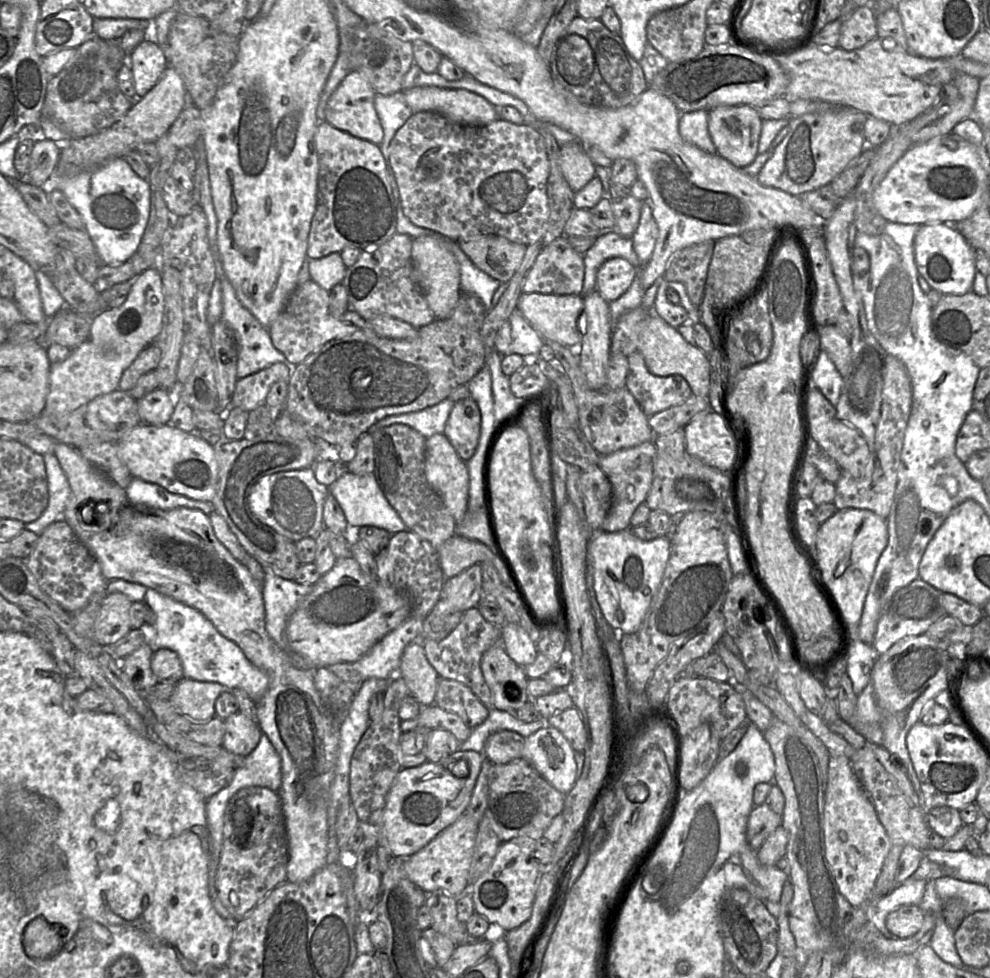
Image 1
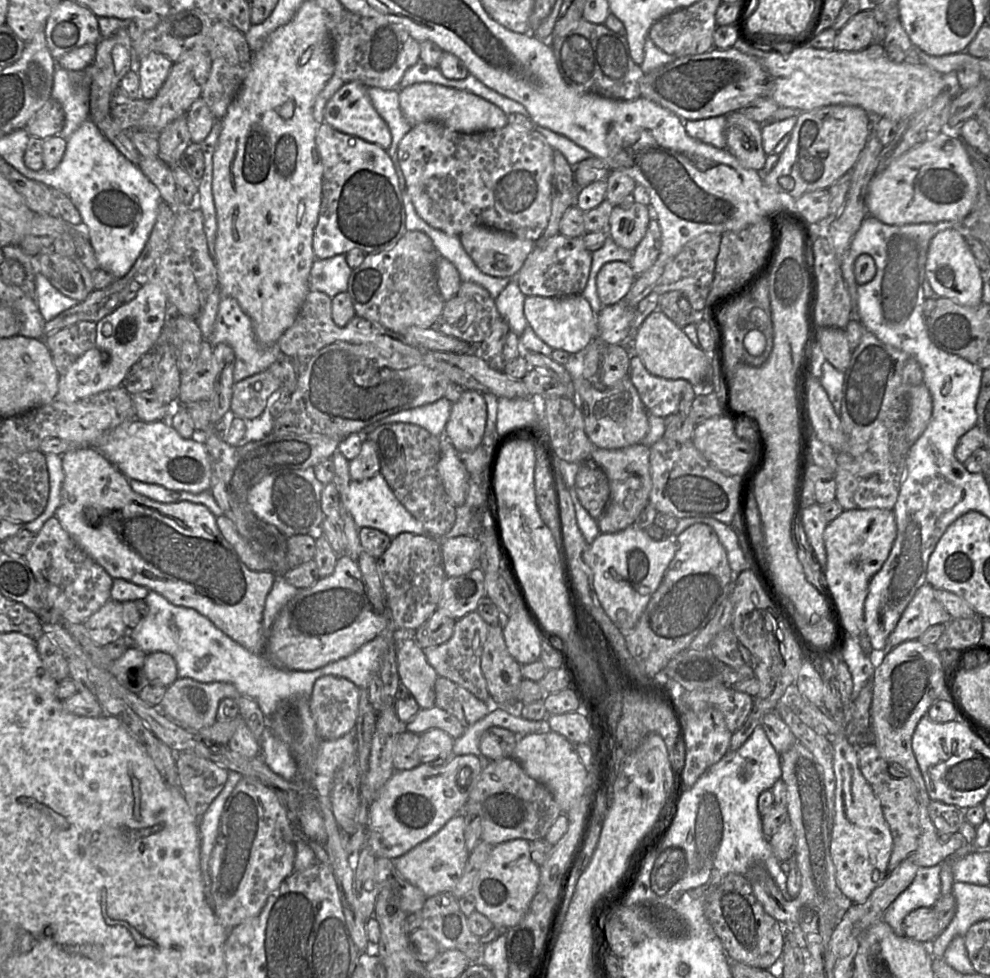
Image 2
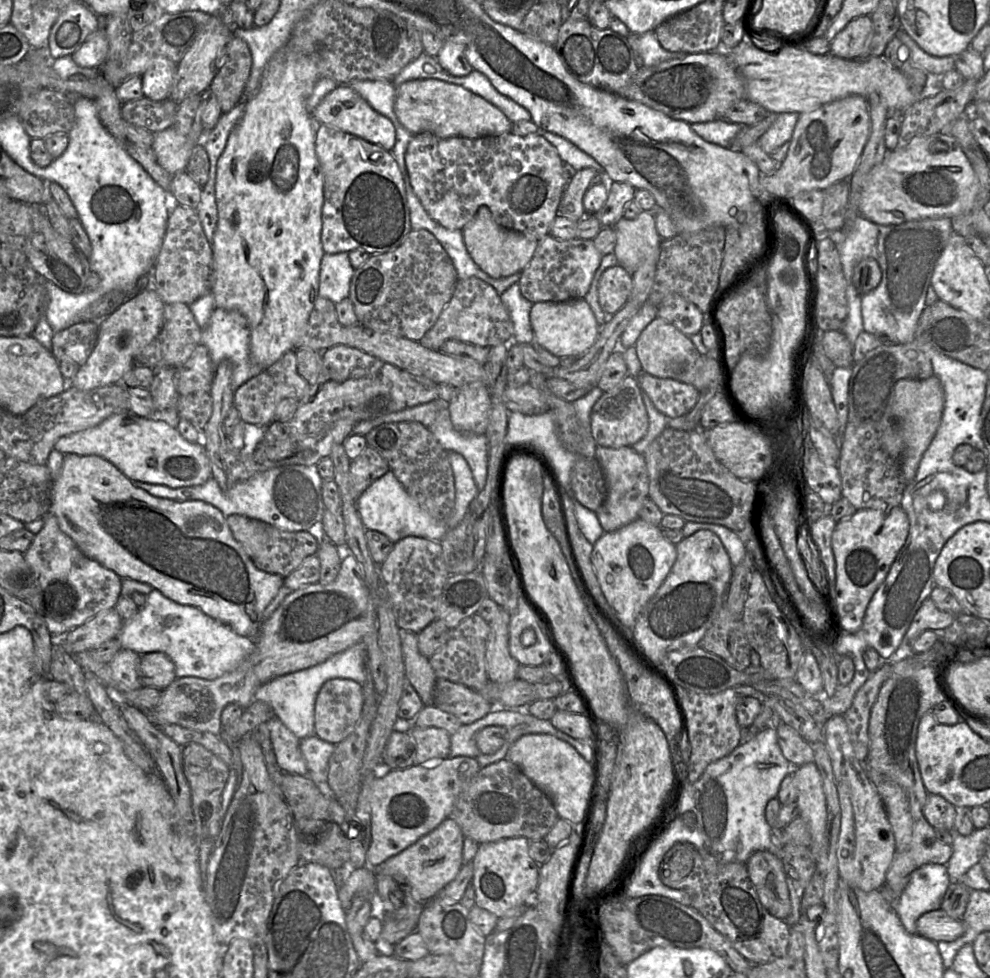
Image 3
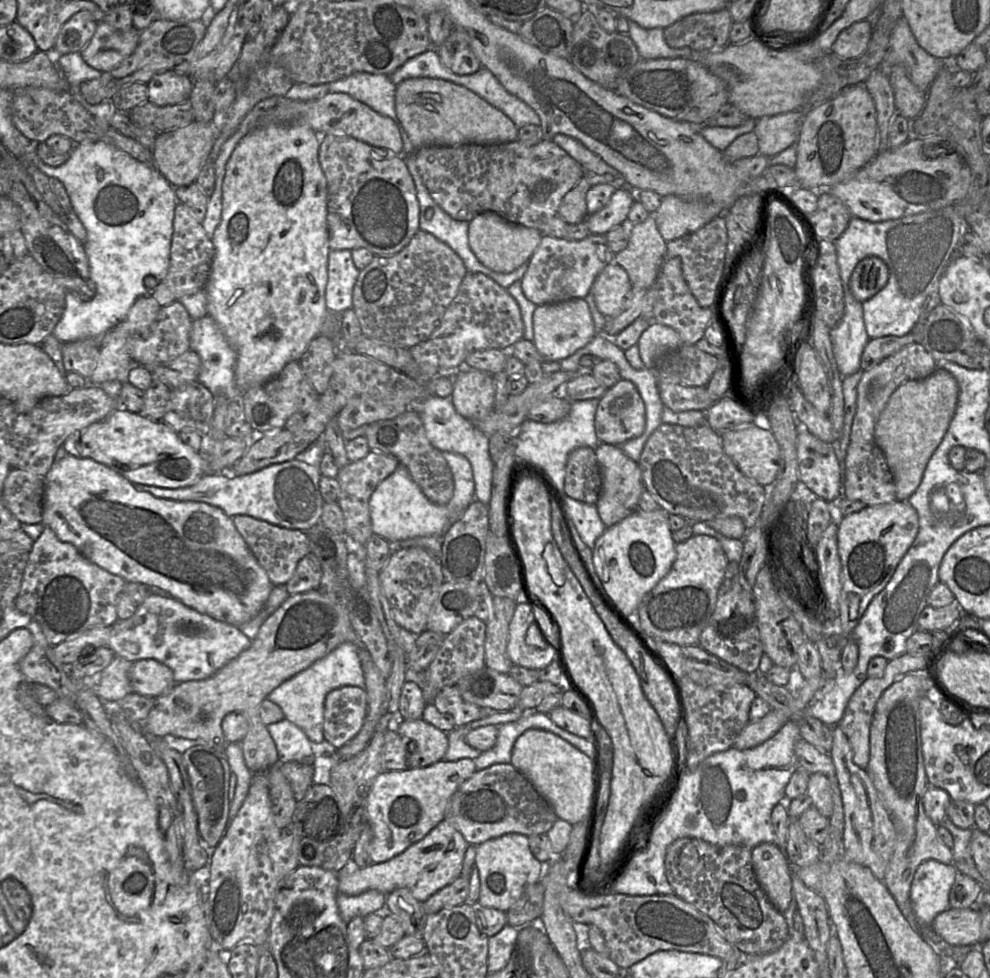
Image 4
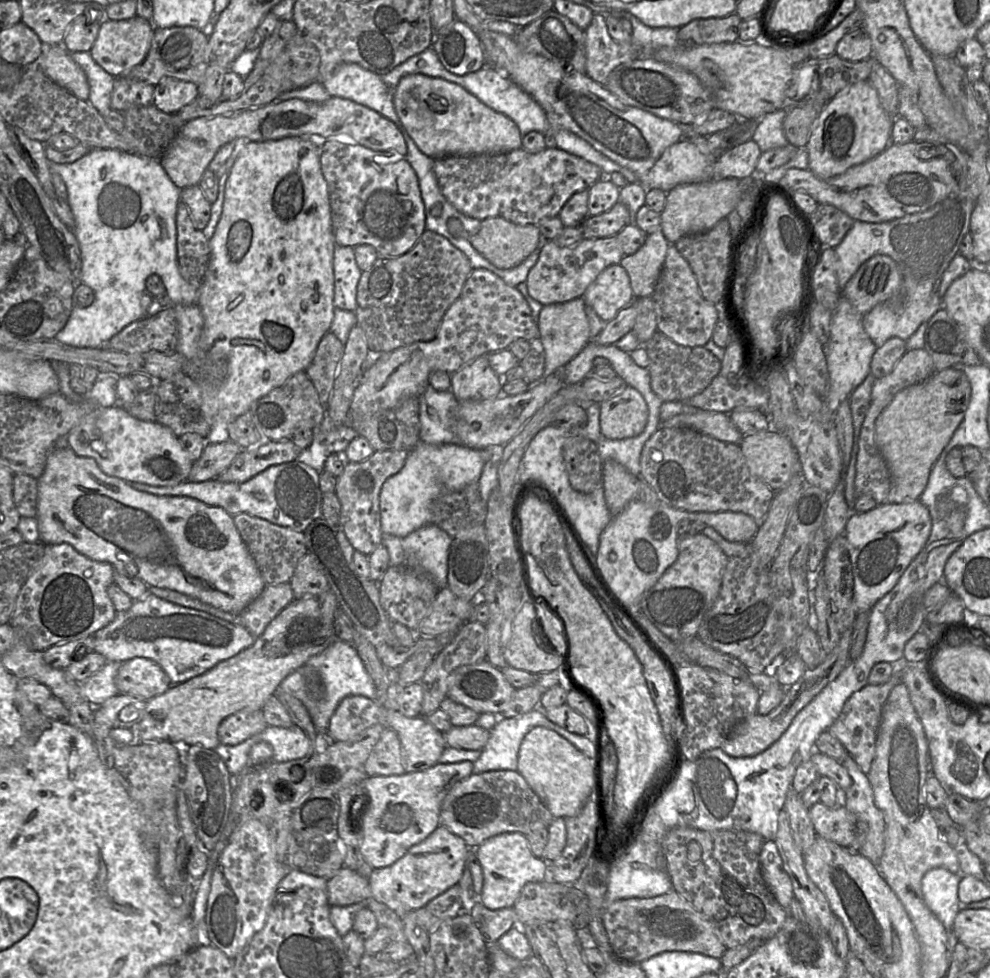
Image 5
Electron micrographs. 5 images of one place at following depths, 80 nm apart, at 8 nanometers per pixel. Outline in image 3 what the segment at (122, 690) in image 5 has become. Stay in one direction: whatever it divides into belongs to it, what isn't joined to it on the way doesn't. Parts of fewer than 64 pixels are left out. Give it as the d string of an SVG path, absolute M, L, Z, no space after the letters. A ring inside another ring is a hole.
M152 652L142 655L139 662L142 687L166 689L177 677L173 661L164 653Z

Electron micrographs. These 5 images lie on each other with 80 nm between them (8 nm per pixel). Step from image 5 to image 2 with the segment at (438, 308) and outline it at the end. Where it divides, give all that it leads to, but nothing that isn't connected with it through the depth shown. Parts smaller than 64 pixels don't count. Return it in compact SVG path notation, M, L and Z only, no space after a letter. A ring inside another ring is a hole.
M407 230L390 249L366 253L363 262L352 268L348 280L347 292L356 315L403 336L404 330L411 326L431 328L440 316L445 303L437 285L437 261L440 256L431 238L424 232L416 230Z

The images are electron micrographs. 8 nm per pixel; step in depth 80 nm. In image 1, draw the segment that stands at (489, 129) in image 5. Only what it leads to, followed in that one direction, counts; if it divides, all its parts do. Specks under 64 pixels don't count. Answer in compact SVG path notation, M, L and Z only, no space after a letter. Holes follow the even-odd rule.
M425 86L402 92L413 114L432 111L455 123L473 126L486 125L501 119L498 109L490 102L464 89Z

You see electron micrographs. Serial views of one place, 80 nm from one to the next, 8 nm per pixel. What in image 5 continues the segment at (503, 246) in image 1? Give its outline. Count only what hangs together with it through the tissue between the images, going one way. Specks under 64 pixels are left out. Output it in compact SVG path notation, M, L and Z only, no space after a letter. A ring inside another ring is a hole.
M487 217L481 220L479 231L467 239L492 265L510 269L537 248L542 235L537 224L520 225L502 217Z

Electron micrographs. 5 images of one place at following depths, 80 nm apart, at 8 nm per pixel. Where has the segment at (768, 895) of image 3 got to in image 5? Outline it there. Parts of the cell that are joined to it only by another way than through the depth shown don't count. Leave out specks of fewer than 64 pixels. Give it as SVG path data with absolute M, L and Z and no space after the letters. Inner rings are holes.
M765 840L761 848L759 861L765 884L777 902L784 909L788 908L793 899L792 883L784 869L782 858L774 841Z

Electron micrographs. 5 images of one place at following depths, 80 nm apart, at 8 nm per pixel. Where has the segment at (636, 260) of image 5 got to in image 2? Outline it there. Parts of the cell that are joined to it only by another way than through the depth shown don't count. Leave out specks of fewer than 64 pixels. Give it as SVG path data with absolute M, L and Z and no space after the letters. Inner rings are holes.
M634 202L627 209L616 205L610 210L607 233L618 246L634 251L652 218L655 217L647 205Z

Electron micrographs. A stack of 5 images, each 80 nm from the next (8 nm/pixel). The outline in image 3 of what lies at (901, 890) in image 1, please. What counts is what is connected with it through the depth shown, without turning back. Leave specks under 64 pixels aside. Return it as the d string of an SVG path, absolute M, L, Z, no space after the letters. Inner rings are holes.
M927 863L915 869L895 904L895 911L910 934L918 934L916 922L924 913L938 910L950 885L947 867Z

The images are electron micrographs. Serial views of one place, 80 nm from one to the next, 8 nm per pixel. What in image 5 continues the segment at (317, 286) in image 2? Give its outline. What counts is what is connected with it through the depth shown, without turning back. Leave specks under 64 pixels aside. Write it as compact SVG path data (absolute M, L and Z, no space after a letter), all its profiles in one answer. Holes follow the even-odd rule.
M335 246L333 272L334 306L355 312L357 308L357 286L362 271L356 263L353 247Z

